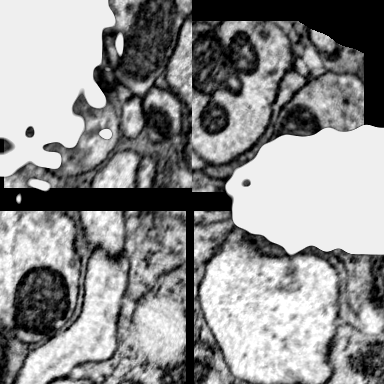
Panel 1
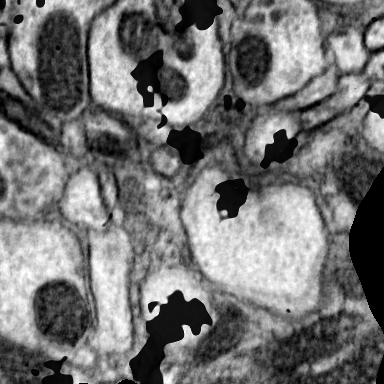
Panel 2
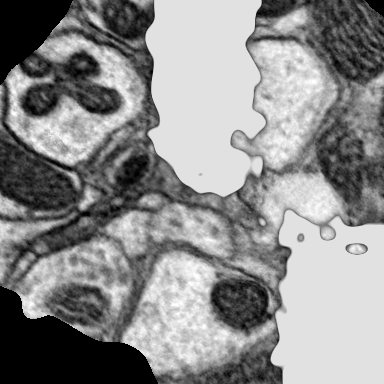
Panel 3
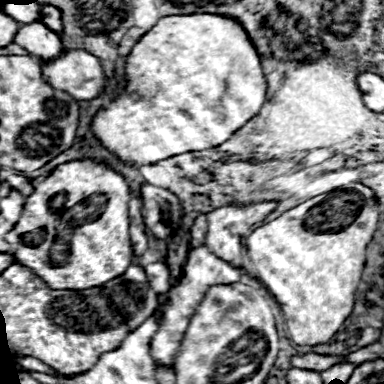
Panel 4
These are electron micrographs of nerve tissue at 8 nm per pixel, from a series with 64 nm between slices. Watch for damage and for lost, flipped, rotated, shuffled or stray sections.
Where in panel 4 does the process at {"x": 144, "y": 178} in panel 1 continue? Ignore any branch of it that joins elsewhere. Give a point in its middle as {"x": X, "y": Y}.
{"x": 196, "y": 236}

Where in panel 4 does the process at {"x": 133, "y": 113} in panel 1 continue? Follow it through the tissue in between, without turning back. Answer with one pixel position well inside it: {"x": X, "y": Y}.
{"x": 160, "y": 279}

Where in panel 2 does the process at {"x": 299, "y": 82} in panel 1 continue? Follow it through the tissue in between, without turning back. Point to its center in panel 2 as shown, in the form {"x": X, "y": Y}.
{"x": 228, "y": 13}

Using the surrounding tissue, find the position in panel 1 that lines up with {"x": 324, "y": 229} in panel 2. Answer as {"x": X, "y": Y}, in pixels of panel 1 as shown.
{"x": 336, "y": 304}

